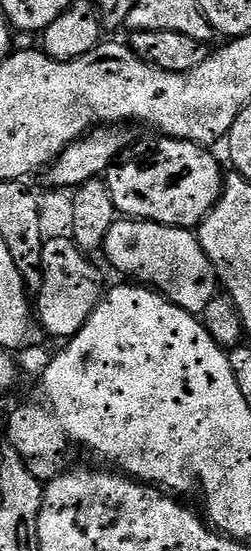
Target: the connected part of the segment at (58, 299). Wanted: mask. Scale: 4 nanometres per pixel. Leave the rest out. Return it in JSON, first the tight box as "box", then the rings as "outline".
{"box":[37,237,105,340],"outline":[[[48,237],[43,243],[43,279],[41,288],[37,291],[37,322],[55,338],[69,340],[77,332],[81,332],[105,293],[104,287],[99,287],[99,274],[95,271],[94,264],[87,258],[90,257],[70,237]]]}

